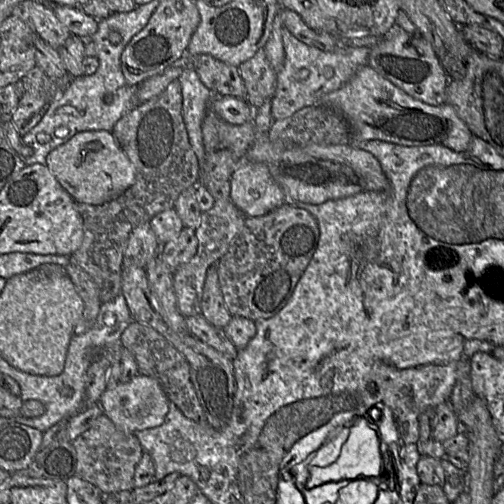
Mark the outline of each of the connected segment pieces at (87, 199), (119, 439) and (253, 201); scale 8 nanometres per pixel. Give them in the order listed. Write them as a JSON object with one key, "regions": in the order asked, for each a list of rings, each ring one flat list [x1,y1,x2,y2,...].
{"regions":[[[112,131,77,133,48,154,46,166,76,202,87,204,103,204,135,182,135,167,116,142]],[[104,414,98,416,90,427,72,441,76,453,75,475,98,487,104,494,117,491,130,490,133,485,135,467,144,452,137,436,127,433,115,426,115,424]],[[246,156,239,159,230,182,230,200,246,217,264,215,284,204,285,193,271,177,268,167,263,163,251,161]]]}

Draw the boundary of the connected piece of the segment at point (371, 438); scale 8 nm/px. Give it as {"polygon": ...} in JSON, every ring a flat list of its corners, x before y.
{"polygon":[[366,416,355,418,350,426,350,434,336,461,326,467,309,467,309,478,305,484,307,489,312,489,327,482,359,480,367,477,371,478,373,482,385,484,378,480,380,473,382,474,382,458,377,431,370,425]]}

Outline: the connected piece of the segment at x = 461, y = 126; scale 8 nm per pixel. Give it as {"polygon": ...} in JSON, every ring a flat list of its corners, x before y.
{"polygon":[[369,64,355,72,341,88,324,95,319,105,339,112,348,122,353,137,380,140,402,146,442,145,455,152,466,151,472,133,447,103,429,105,408,95,381,76]]}

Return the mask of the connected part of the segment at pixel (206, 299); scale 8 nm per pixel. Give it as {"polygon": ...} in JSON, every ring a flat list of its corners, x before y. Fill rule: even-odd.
{"polygon":[[216,263,208,269,201,297,201,315,213,326,225,328,232,315,224,303]]}

